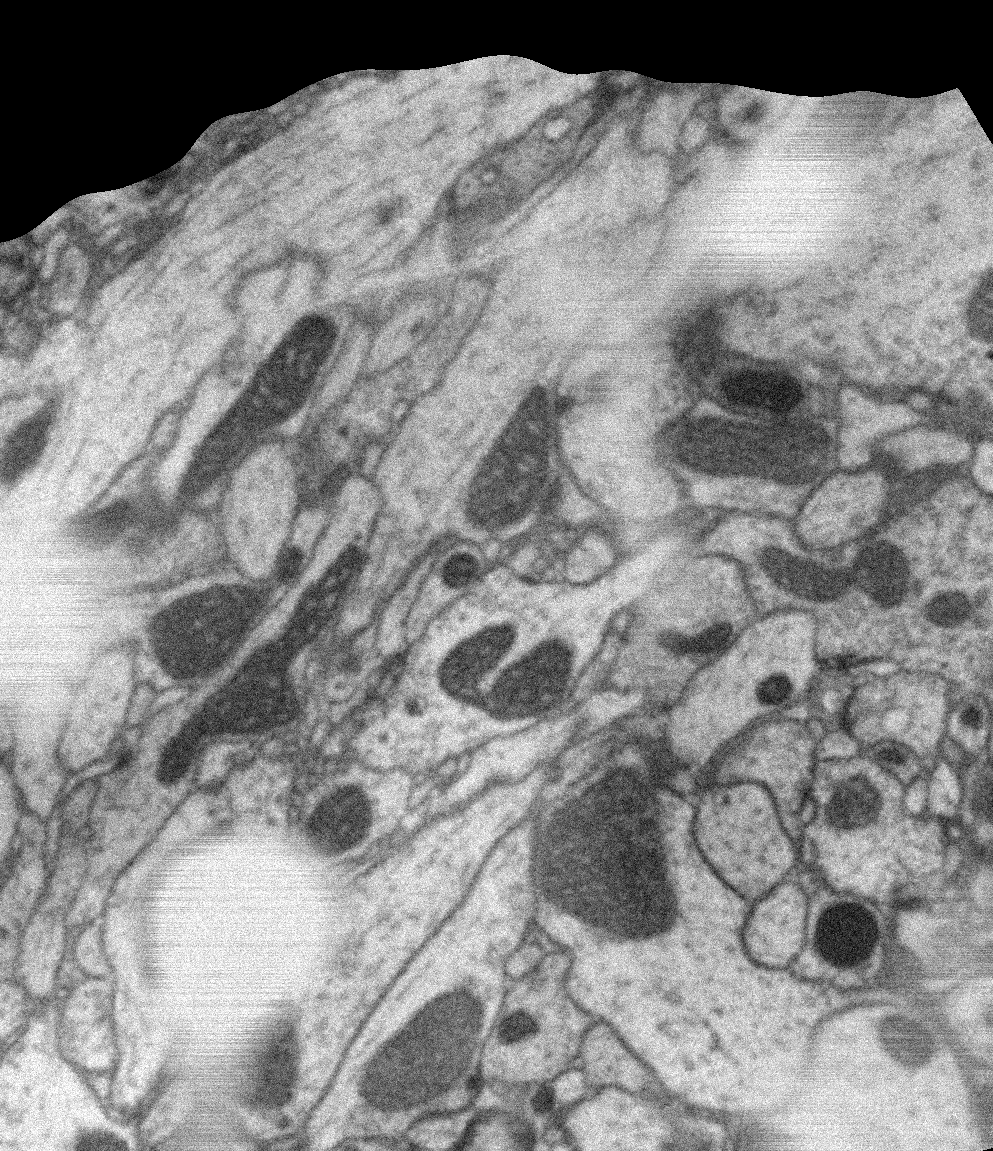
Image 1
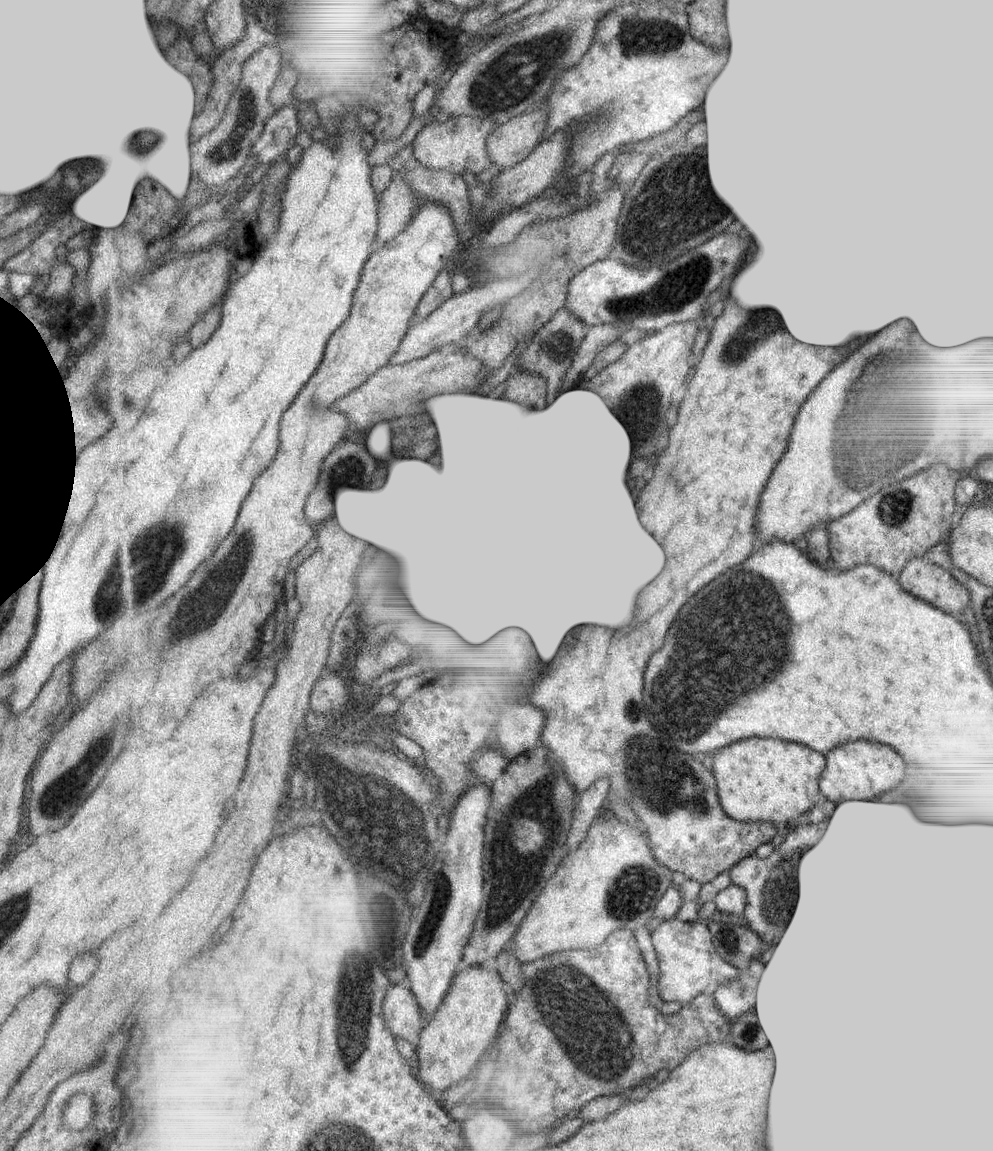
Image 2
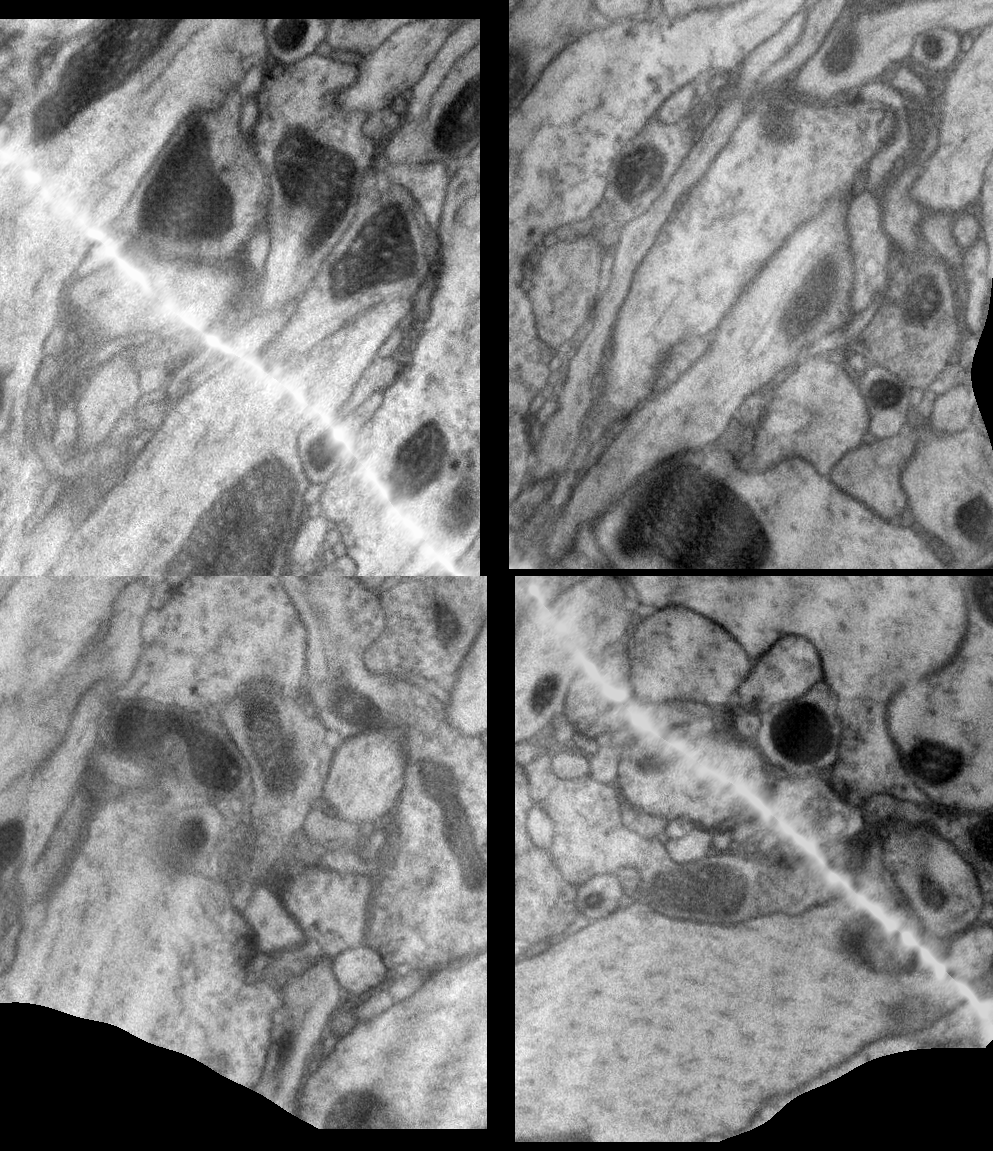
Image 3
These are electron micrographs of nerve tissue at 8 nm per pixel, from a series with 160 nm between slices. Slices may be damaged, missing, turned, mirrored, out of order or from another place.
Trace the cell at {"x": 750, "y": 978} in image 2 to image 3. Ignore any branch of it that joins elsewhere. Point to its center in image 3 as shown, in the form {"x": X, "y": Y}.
{"x": 698, "y": 843}

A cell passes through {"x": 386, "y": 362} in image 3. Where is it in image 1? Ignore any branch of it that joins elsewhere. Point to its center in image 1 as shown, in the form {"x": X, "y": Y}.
{"x": 391, "y": 643}

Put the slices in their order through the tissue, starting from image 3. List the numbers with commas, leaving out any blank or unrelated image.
3, 1, 2

